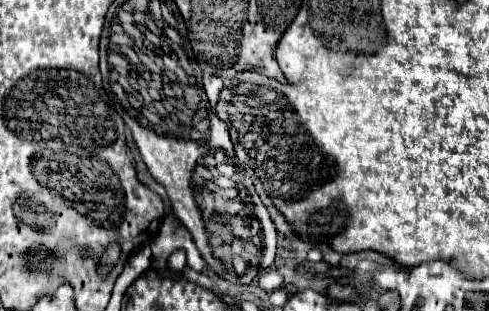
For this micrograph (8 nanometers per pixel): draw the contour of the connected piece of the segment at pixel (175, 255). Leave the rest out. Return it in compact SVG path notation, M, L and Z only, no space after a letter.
M184 250L172 252L170 258L168 258L168 266L172 270L184 270L184 266L186 266L186 254L184 254Z

